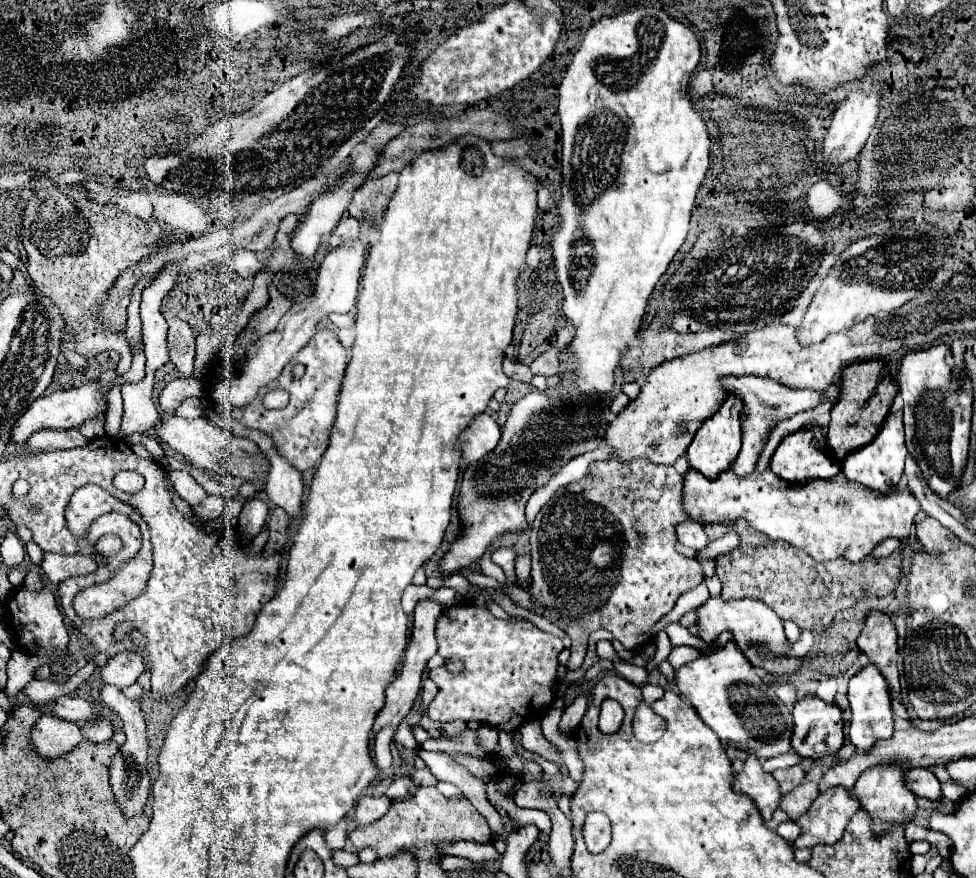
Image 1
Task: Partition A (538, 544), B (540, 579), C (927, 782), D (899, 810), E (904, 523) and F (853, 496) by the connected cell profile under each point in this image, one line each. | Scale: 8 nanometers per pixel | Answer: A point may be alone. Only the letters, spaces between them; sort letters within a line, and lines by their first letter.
A B
C
D
E F

